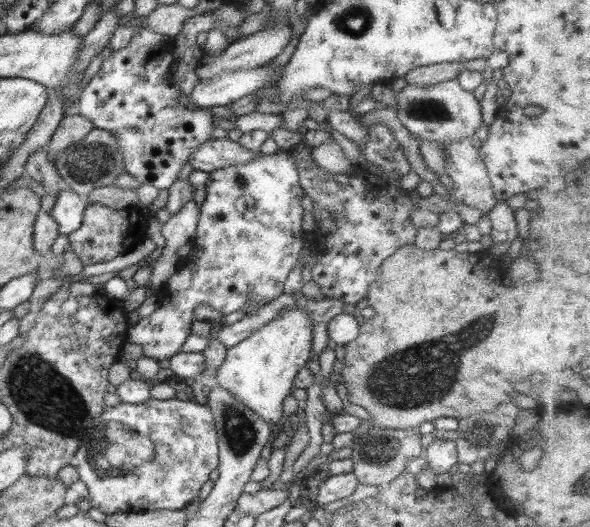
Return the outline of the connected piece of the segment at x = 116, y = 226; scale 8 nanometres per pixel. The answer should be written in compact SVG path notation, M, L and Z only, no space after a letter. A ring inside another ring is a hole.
M97 203L86 205L81 224L77 230L67 235L70 250L81 261L82 266L111 260L128 250L133 250L133 246L137 246L142 239L145 239L147 218L144 210L137 204L119 210Z

